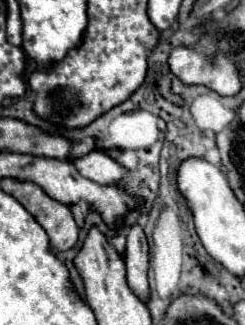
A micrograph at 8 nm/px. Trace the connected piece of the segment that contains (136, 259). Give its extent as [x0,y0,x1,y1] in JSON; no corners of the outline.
[125,225,151,303]

